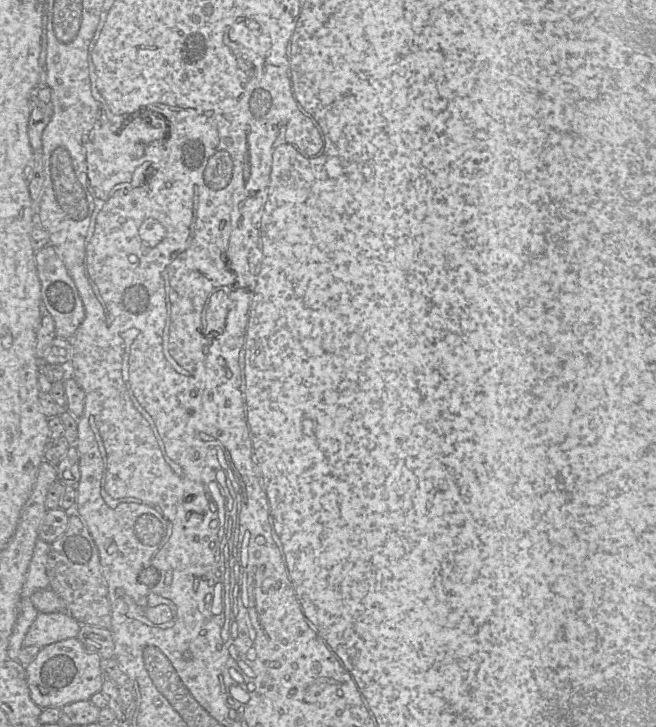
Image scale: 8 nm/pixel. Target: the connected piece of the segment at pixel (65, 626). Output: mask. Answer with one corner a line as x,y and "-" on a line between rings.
39,612
24,638
23,646
44,647
77,638
80,627
81,624
67,612

